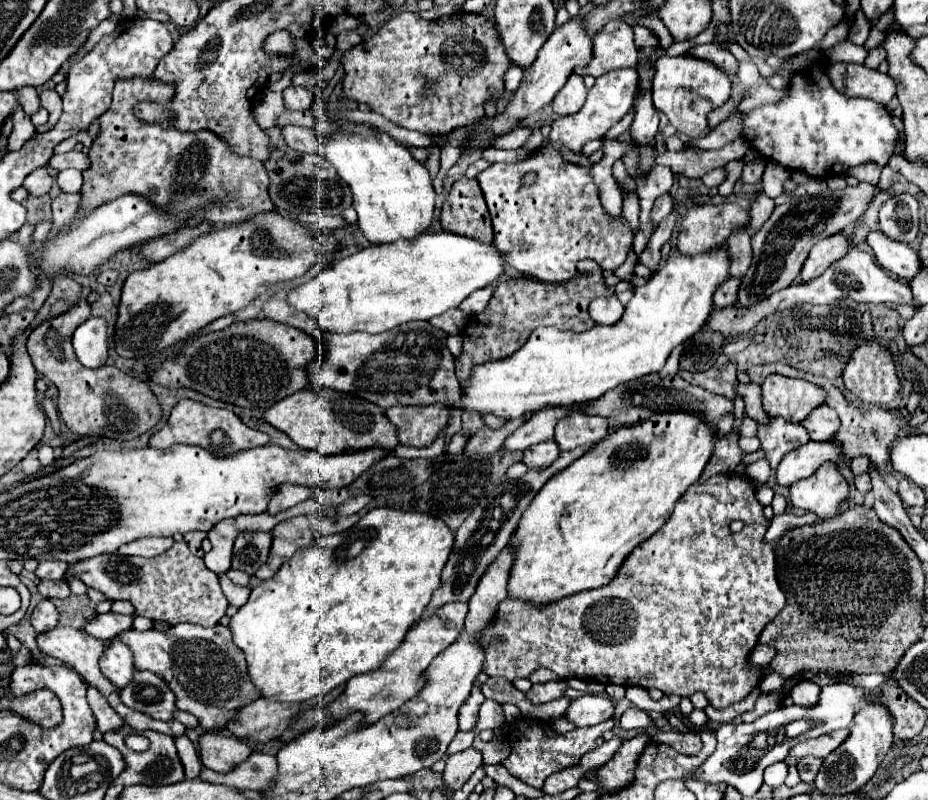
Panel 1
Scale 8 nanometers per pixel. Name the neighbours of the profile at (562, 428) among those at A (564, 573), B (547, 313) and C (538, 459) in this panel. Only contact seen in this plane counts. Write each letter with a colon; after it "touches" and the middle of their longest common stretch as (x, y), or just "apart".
A: touches (601, 439)
B: apart
C: touches (556, 445)

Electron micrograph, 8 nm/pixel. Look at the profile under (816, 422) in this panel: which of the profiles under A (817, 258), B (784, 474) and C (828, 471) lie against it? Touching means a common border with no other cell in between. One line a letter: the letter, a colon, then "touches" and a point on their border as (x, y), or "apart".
A: apart
B: touches (819, 441)
C: apart

